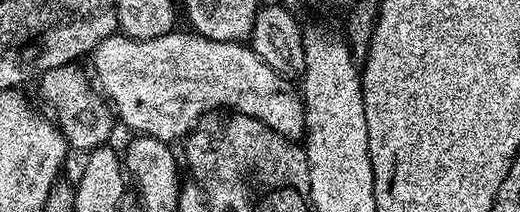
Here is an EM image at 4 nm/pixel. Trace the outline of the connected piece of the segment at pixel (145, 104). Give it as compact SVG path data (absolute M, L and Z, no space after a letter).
M173 30L149 40L131 40L126 35L113 34L93 49L90 61L95 87L96 84L100 87L99 95L114 109L119 123L121 120L126 127L133 128L133 133L142 136L153 136L165 142L183 141L197 127L196 119L207 108L225 104L226 107L233 108L233 113L273 128L279 136L296 138L299 132L301 135L305 131L301 97L297 93L295 96L292 92L284 92L285 77L266 66L247 43L235 40L218 42L198 35L194 30L187 31Z

